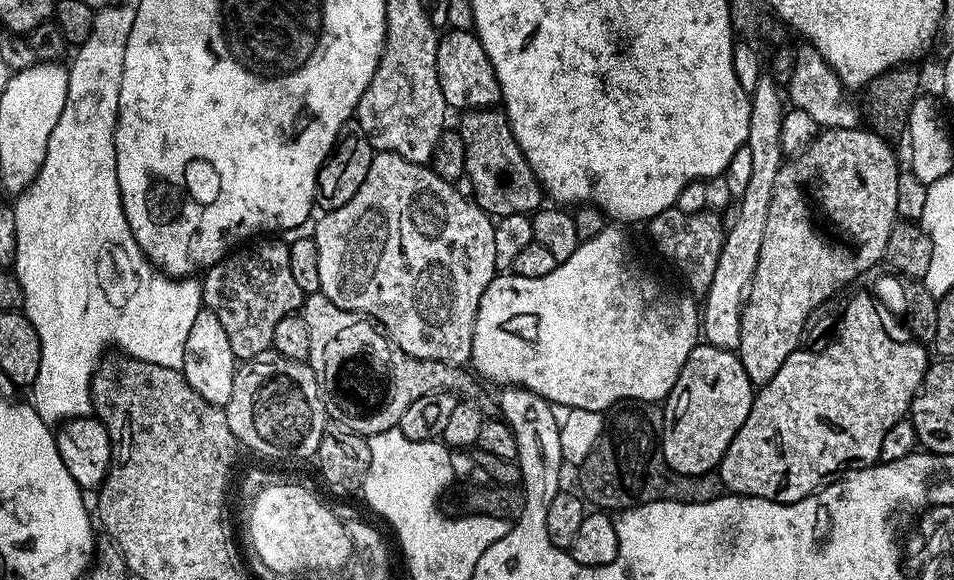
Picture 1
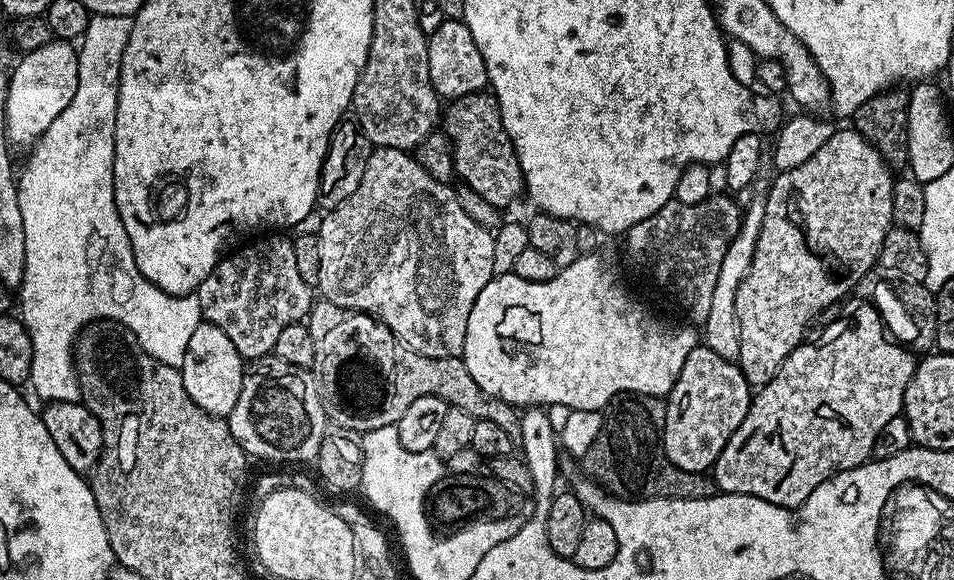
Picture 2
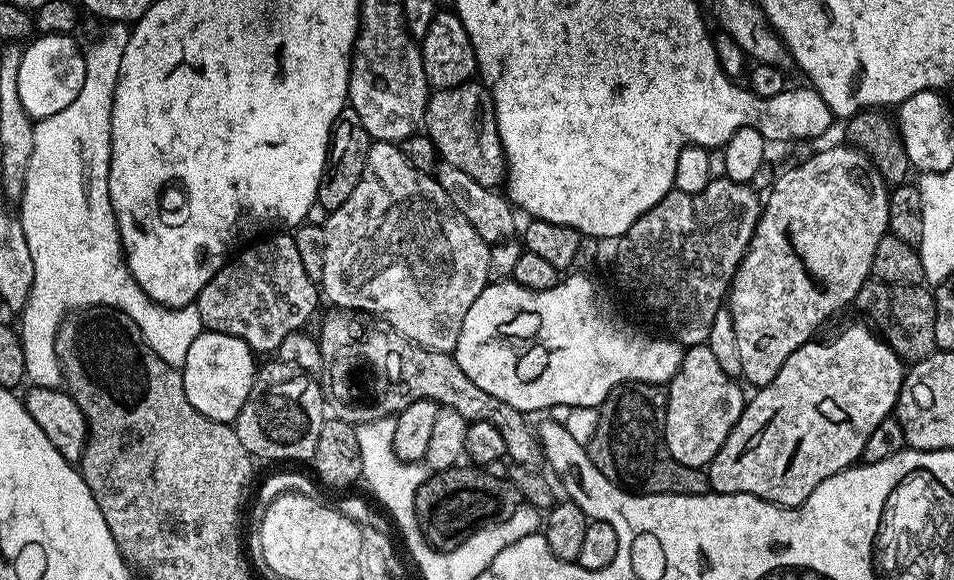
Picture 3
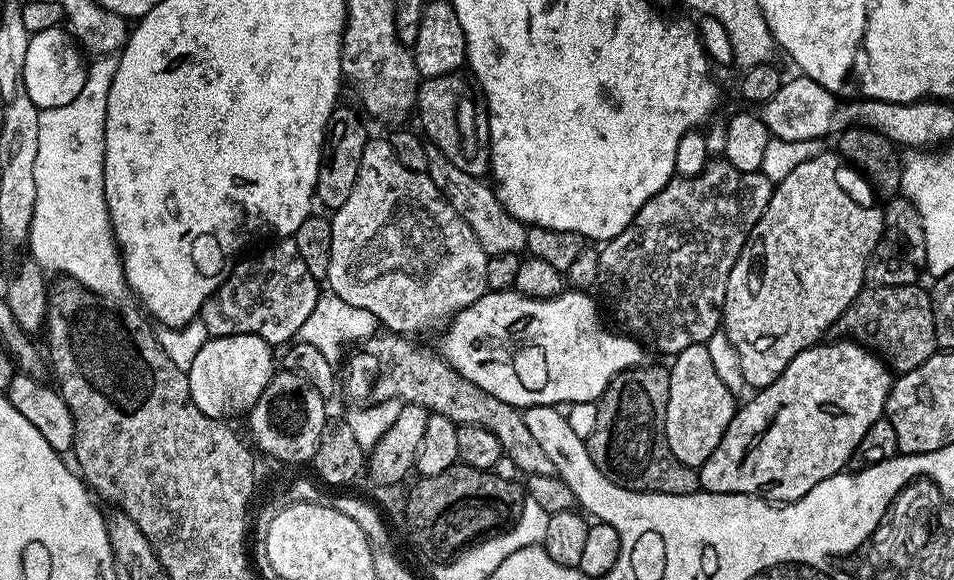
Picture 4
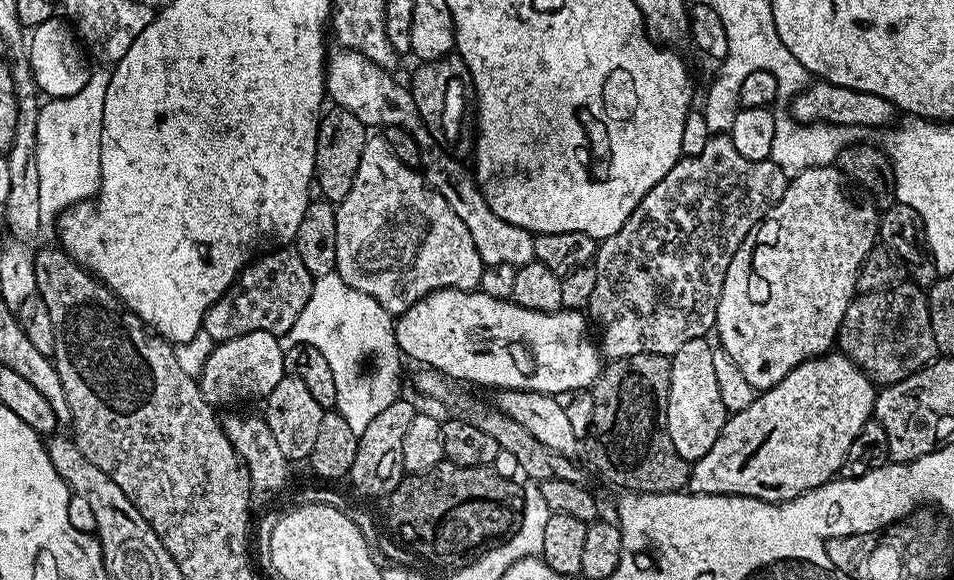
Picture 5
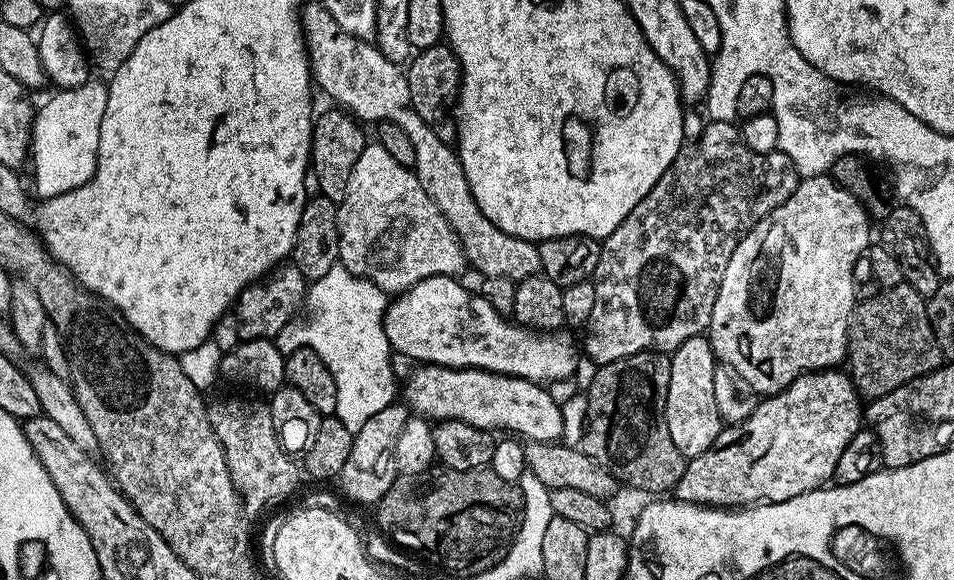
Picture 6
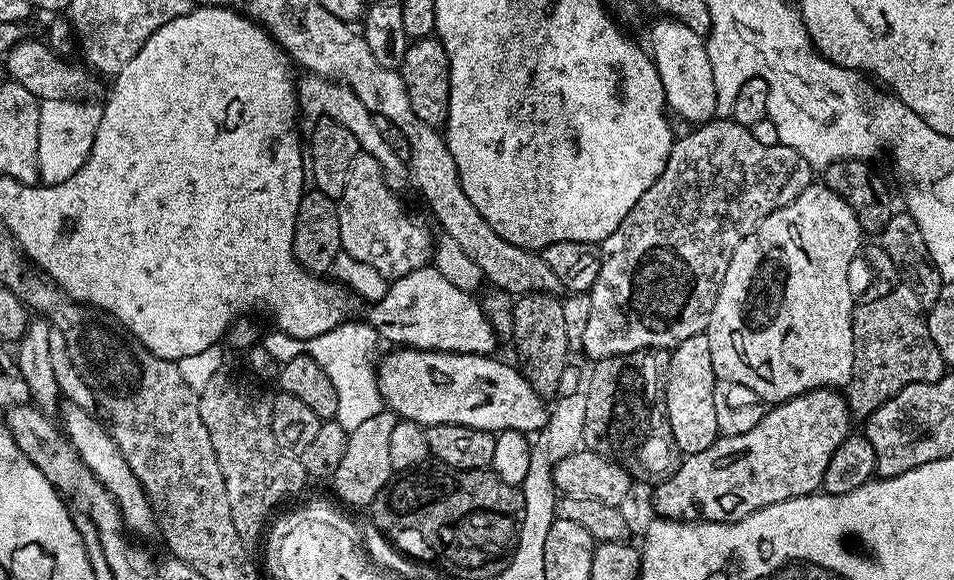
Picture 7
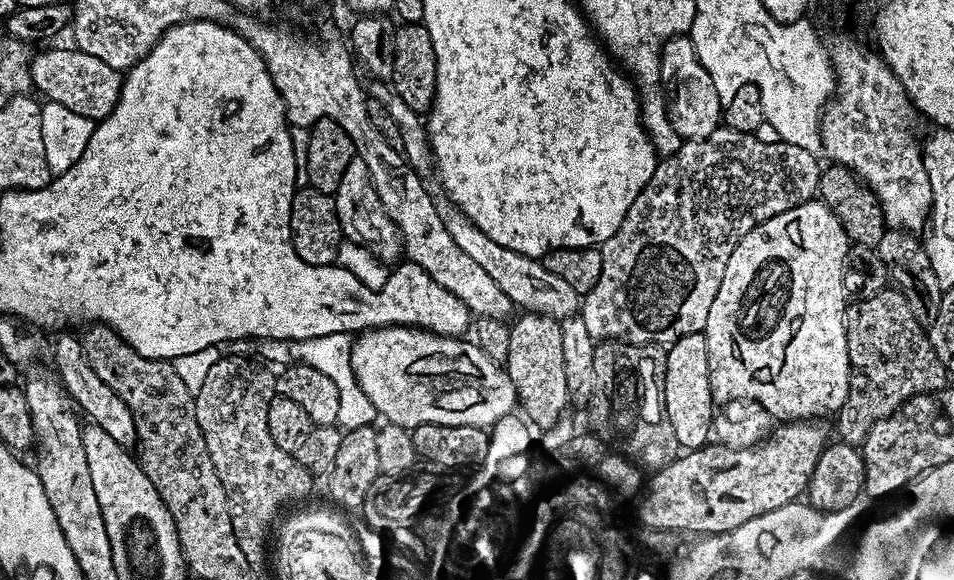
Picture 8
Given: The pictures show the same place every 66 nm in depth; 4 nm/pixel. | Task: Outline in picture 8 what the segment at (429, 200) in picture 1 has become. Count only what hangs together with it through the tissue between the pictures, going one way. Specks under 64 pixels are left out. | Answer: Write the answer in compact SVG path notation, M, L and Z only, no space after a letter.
M353 156L350 166L342 173L342 182L338 182L338 190L334 194L338 222L344 240L352 240L371 250L376 257L385 262L396 262L402 256L400 231L390 218L370 182L370 170L366 170L366 162L360 156Z

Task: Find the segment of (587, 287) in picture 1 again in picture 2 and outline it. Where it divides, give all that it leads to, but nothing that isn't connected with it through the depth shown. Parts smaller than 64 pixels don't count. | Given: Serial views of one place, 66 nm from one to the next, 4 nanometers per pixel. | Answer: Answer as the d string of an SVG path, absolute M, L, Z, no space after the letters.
M581 254L573 264L559 269L556 276L550 278L550 282L526 282L526 278L518 278L512 271L501 276L493 276L490 282L486 282L486 286L482 286L482 294L478 294L478 302L474 302L474 310L470 310L470 322L466 322L466 342L462 359L466 370L470 370L471 376L474 377L474 382L478 382L478 386L482 386L486 394L494 394L494 398L502 398L513 406L561 404L564 410L576 408L599 412L607 409L613 401L625 394L667 397L674 382L678 382L678 374L682 374L682 365L686 362L690 350L698 347L697 329L684 324L672 325L659 320L646 305L639 304L628 293L627 286L616 277L615 270L600 257L600 254Z

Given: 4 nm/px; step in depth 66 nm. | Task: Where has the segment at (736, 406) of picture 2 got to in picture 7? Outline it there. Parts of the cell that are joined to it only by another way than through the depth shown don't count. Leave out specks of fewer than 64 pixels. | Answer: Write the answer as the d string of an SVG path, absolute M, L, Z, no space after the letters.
M701 334L694 338L686 338L686 342L682 342L671 349L670 370L668 371L664 397L666 398L670 430L674 434L674 442L684 456L693 456L706 450L706 446L710 446L721 435L718 418L714 414L714 386L716 382L714 366L710 362L710 342L707 335Z

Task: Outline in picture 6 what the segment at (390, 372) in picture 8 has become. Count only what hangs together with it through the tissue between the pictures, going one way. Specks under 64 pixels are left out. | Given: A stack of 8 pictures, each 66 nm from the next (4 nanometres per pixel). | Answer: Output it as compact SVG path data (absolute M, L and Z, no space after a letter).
M426 364L415 370L417 372L409 378L408 385L405 388L403 385L402 396L413 413L429 421L461 420L489 430L505 428L508 431L505 433L515 434L525 441L556 442L563 437L561 401L556 401L543 384L481 368L443 368Z

